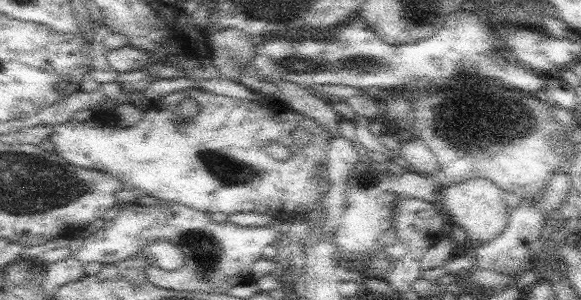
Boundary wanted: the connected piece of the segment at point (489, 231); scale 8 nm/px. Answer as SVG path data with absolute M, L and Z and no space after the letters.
M470 178L463 183L452 184L440 195L441 208L460 226L469 238L469 244L489 242L497 238L507 228L511 209L506 203L507 194L489 178Z

